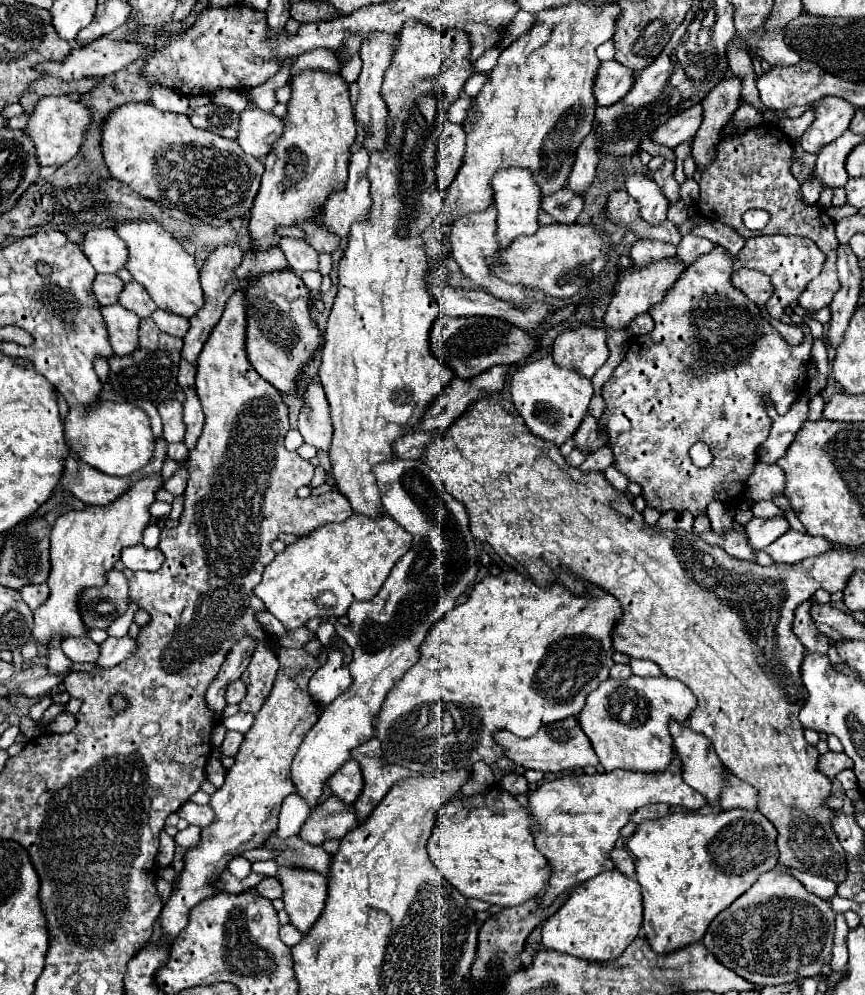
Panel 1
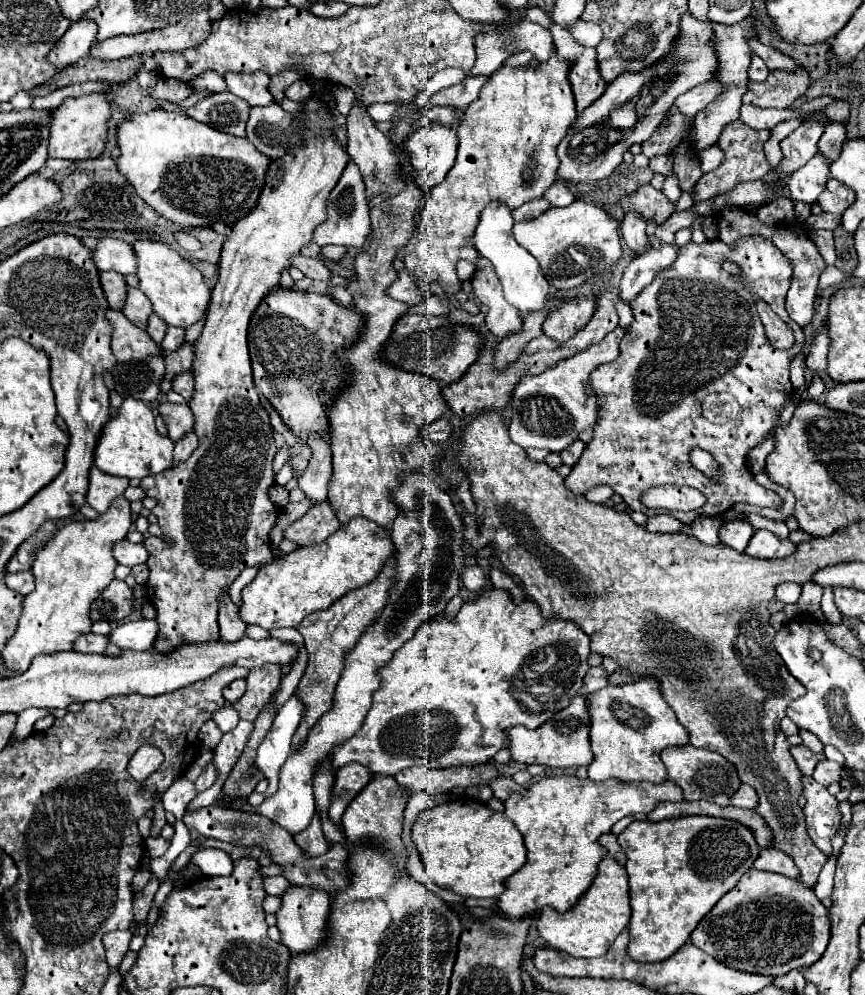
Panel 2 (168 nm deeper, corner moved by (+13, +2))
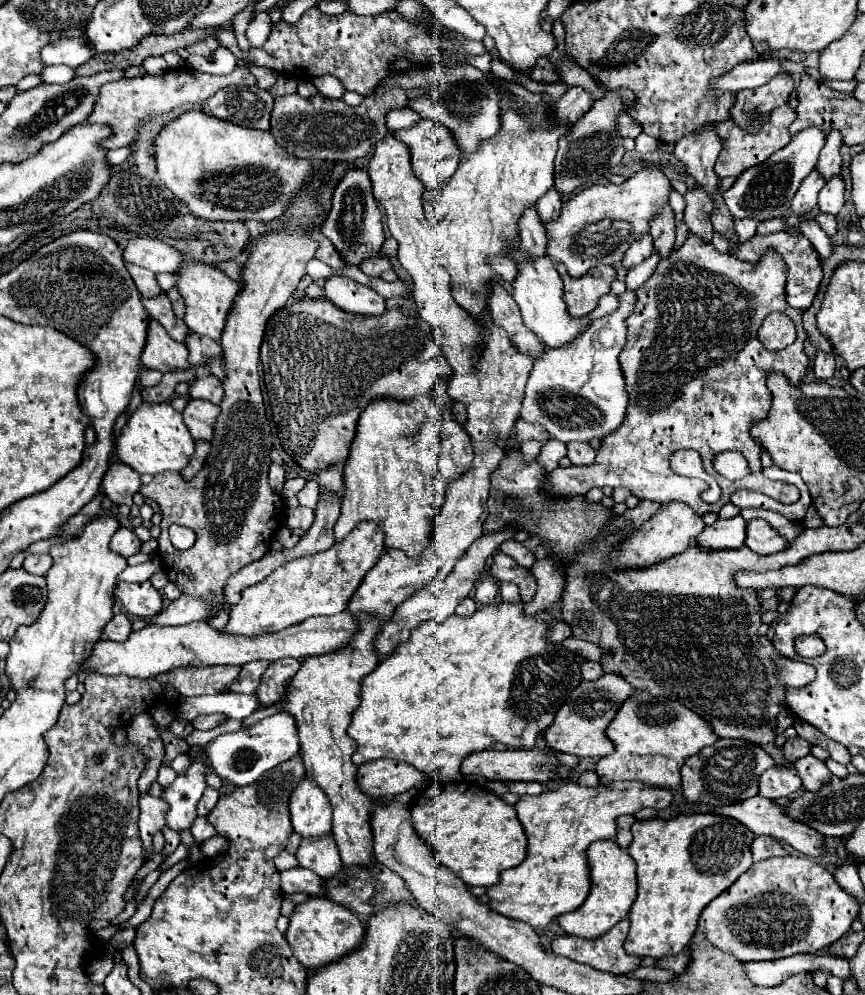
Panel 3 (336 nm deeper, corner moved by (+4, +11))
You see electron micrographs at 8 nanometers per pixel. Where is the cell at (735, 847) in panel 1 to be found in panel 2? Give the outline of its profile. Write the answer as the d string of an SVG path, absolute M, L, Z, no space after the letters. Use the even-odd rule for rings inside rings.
M678 817L660 823L652 821L632 821L620 835L618 843L624 849L628 861L626 871L630 877L630 907L632 917L628 923L630 943L628 955L640 963L656 963L674 955L690 937L692 929L700 923L700 919L718 903L718 899L730 891L740 877L752 867L754 859L760 853L758 843L754 841L754 833L740 823L718 819L718 817Z

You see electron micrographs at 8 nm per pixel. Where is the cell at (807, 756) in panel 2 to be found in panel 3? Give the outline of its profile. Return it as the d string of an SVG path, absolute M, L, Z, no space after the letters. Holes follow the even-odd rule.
M795 736L795 738L787 740L783 748L785 748L785 754L787 754L789 762L795 762L795 760L805 758L805 756L811 754L811 742L807 742L807 740L801 738L801 736Z

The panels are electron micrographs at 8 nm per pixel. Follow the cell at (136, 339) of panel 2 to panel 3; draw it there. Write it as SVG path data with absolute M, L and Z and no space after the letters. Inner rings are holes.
M149 318L147 326L147 340L141 352L141 364L147 368L155 368L159 372L179 370L187 368L187 348L181 342L175 342L171 336L167 336L165 328Z

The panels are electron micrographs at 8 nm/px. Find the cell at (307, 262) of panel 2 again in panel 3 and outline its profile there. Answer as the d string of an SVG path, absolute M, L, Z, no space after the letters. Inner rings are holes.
M331 276L327 278L325 298L337 304L345 312L363 314L363 316L379 316L385 312L385 298L379 296L373 288L355 282L349 276Z

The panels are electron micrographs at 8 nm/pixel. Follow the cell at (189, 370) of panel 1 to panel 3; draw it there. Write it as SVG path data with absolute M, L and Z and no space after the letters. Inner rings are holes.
M213 374L209 376L203 376L203 378L197 378L193 384L191 384L191 392L189 392L193 398L205 398L213 404L219 404L219 400L223 398L223 390L221 390L221 380Z

